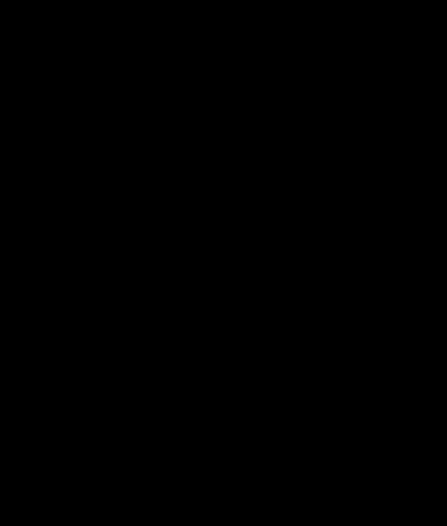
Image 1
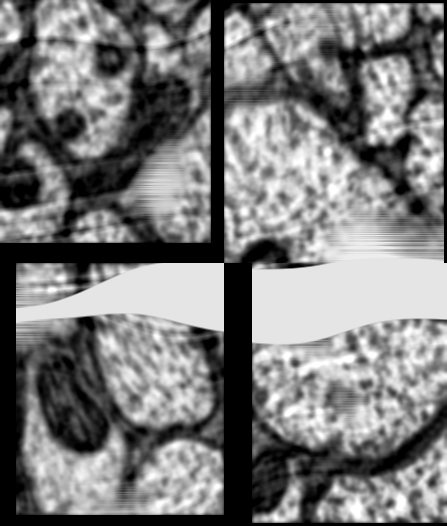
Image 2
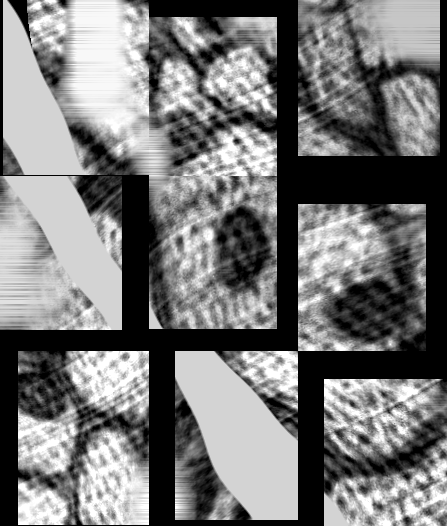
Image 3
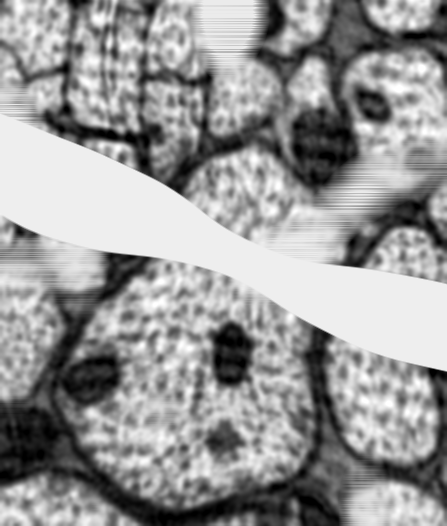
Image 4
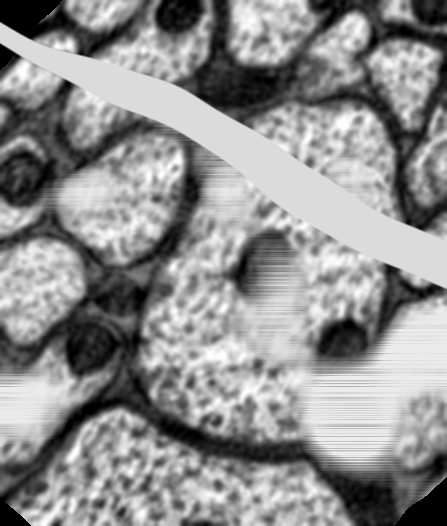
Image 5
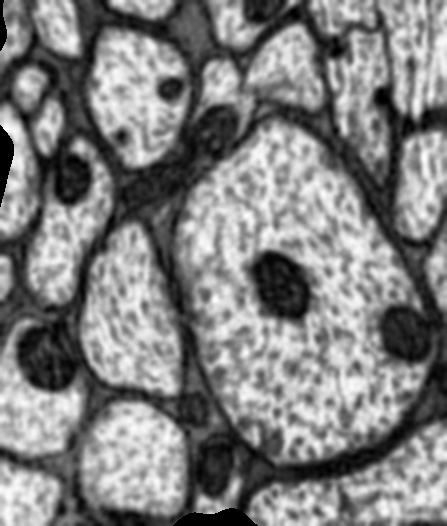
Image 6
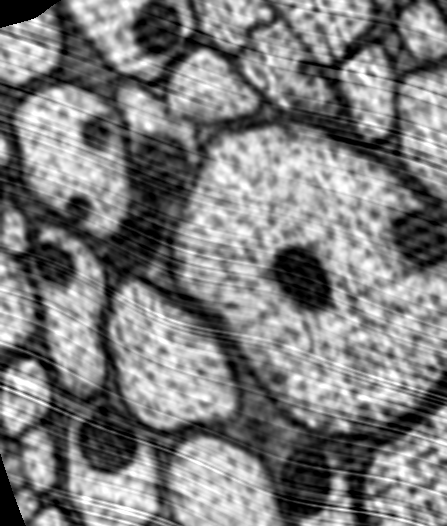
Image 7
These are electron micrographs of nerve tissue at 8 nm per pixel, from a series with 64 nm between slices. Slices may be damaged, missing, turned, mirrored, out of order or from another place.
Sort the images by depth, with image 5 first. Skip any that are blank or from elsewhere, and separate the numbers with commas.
5, 3, 6, 7, 2, 4

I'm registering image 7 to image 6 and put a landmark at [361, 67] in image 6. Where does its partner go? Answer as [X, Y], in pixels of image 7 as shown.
[275, 58]

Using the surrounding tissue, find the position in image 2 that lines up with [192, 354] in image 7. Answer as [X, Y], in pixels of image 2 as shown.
[185, 364]

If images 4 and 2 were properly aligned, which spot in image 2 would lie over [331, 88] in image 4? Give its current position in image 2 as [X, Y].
[144, 52]

